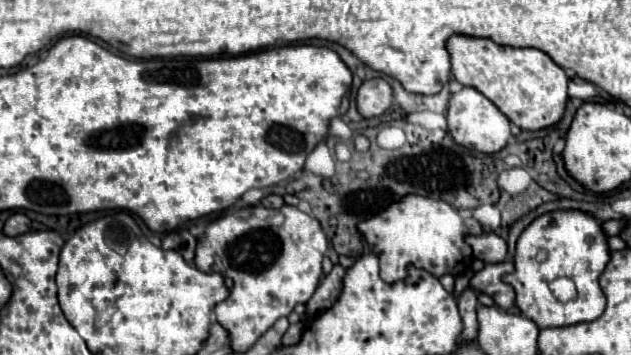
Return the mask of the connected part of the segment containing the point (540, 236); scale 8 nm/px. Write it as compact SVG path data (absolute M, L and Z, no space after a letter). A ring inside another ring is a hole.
M555 210L539 216L521 232L513 258L515 272L505 276L505 280L509 280L517 294L517 306L521 314L533 320L541 330L591 322L605 310L605 294L599 288L597 278L609 262L609 256L607 238L597 218L579 210ZM541 248L545 248L549 254L545 262L535 260L535 254ZM559 276L567 276L577 284L577 298L567 304L559 302L549 290L549 282Z

